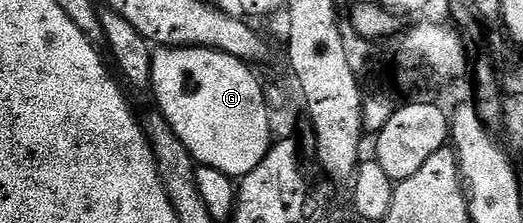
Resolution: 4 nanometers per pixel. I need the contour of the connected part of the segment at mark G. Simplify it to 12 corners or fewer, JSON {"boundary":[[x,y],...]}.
{"boundary":[[199,46],[151,56],[158,113],[238,180],[271,151],[264,87]]}

